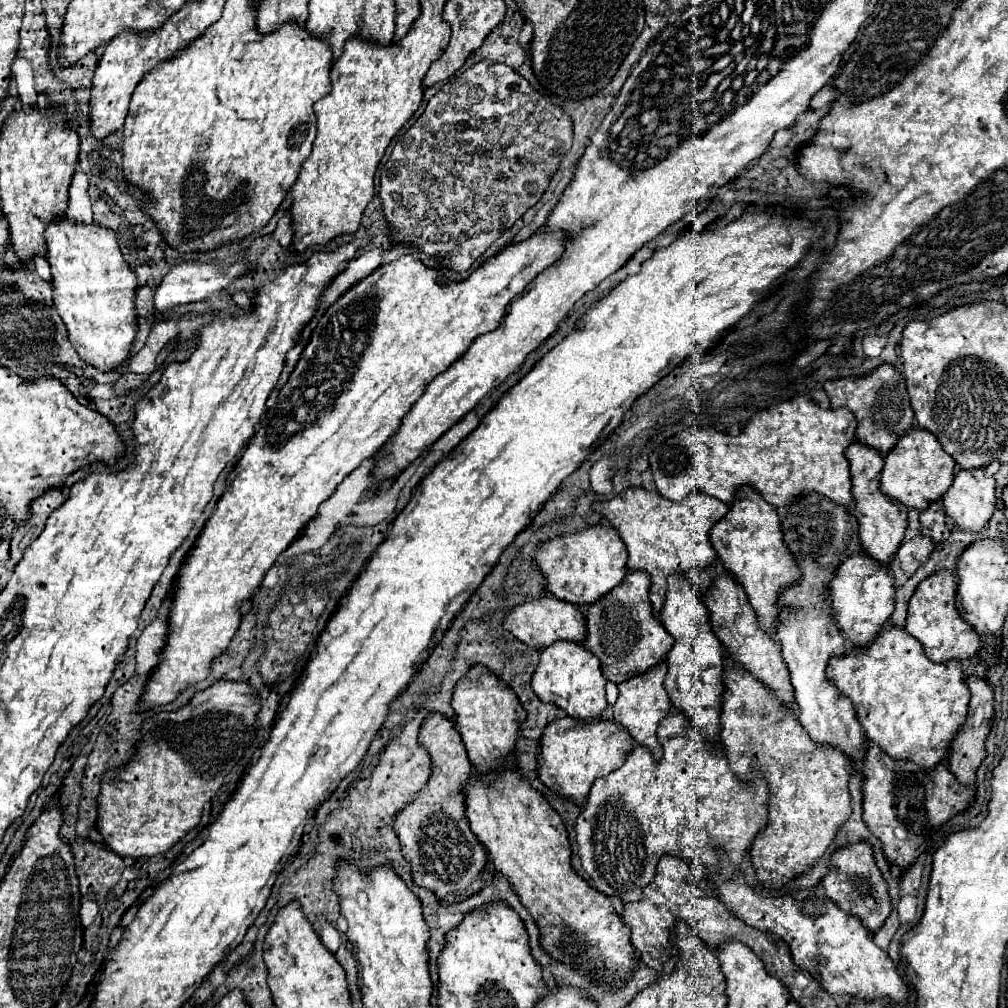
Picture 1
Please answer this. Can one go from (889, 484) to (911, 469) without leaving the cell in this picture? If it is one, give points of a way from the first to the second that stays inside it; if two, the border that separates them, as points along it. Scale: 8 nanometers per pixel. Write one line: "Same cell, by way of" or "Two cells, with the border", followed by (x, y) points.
Same cell, by way of (898, 479)

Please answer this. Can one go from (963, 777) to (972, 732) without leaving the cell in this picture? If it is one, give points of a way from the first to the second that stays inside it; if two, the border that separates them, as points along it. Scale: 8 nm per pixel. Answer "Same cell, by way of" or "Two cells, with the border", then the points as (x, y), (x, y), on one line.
Same cell, by way of (970, 762)

